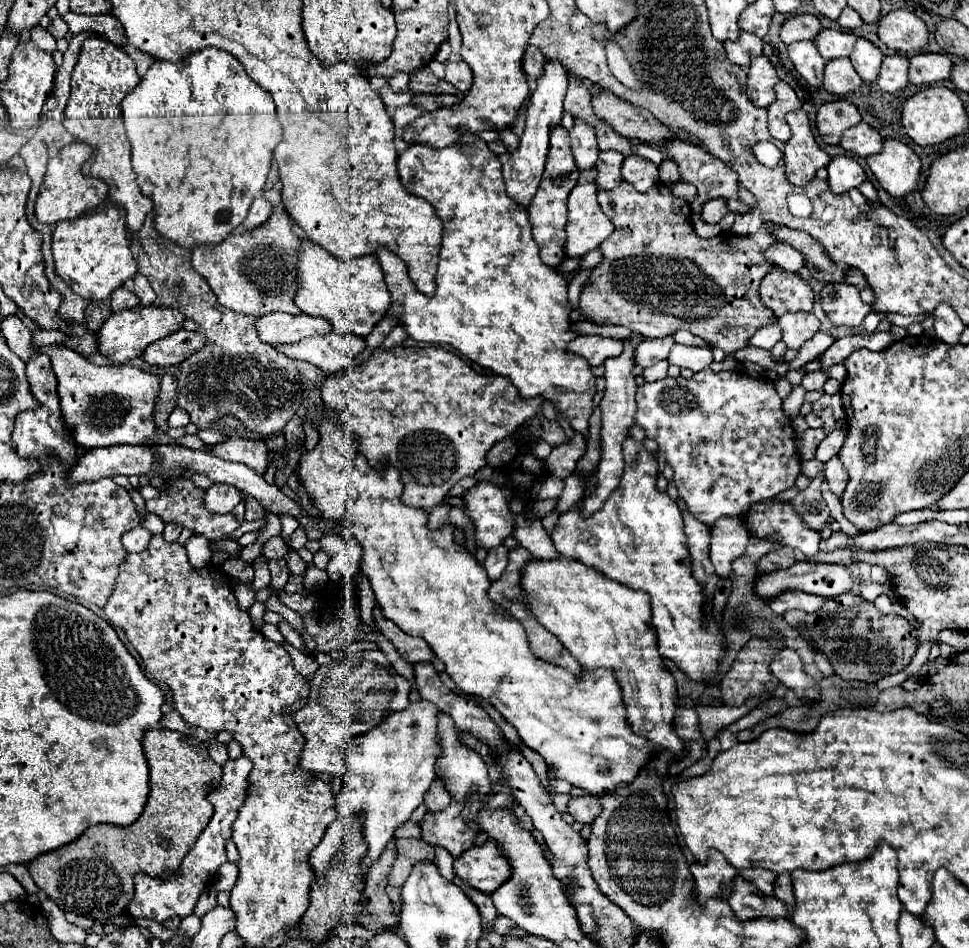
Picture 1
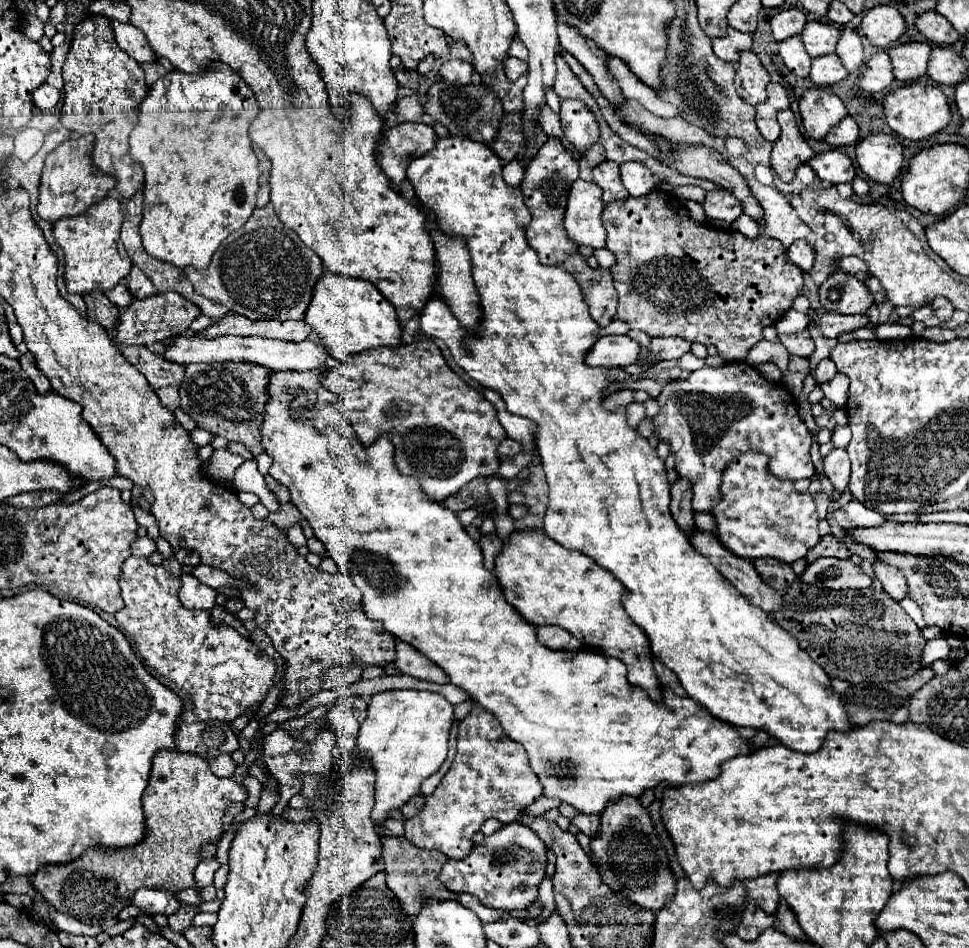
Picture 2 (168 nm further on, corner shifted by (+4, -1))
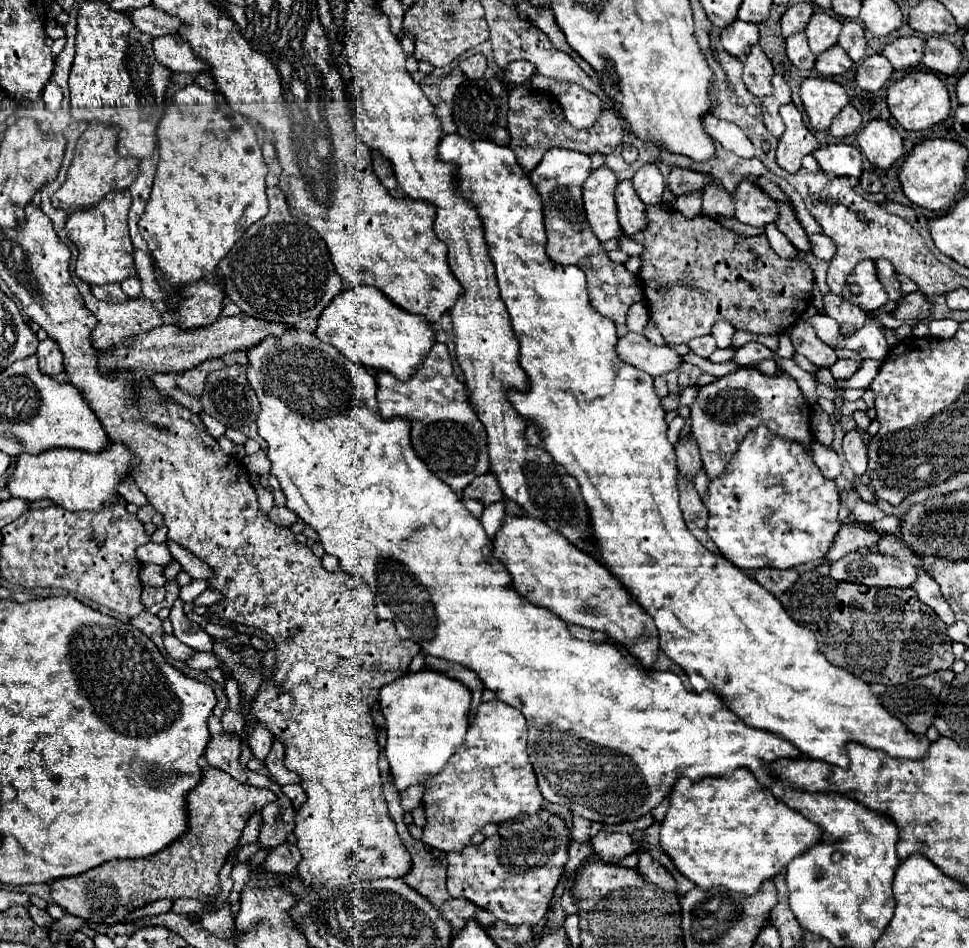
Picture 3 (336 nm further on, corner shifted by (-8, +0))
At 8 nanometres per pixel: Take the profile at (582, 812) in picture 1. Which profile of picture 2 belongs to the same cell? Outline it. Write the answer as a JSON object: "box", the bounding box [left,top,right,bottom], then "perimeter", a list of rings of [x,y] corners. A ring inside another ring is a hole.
{"box":[572,815,600,837],"perimeter":[[[576,815],[574,819],[572,819],[572,823],[584,833],[584,835],[588,835],[588,837],[596,837],[598,835],[598,831],[600,831],[600,817],[596,817],[596,815]]]}

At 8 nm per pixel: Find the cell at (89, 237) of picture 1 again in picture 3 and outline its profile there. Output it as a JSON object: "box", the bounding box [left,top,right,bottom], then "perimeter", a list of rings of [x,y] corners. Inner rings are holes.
{"box":[66,190,136,284],"perimeter":[[[128,190],[108,194],[98,206],[74,212],[68,216],[66,222],[66,234],[78,248],[78,262],[76,262],[76,274],[86,284],[110,284],[110,282],[122,282],[124,278],[136,276],[132,252],[134,246],[130,242],[128,234],[128,210],[130,210],[132,198]]]}

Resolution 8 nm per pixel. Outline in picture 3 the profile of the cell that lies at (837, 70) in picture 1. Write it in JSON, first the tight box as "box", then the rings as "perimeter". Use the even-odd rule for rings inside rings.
{"box":[816,46,854,76],"perimeter":[[[832,46],[830,50],[816,56],[816,72],[820,76],[840,76],[850,72],[852,68],[854,68],[854,62],[840,46]]]}

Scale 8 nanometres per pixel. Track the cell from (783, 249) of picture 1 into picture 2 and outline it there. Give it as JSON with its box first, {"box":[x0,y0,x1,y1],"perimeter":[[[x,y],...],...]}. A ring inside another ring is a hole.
{"box":[786,239,816,271],"perimeter":[[[804,239],[794,241],[786,253],[788,253],[788,259],[790,259],[792,263],[796,263],[802,271],[810,271],[810,269],[812,269],[816,251],[814,251],[814,247],[810,247]]]}

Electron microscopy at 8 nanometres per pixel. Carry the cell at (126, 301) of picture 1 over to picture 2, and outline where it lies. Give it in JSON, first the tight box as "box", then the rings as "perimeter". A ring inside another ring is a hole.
{"box":[106,283,134,307],"perimeter":[[[120,283],[120,285],[116,285],[114,289],[106,291],[106,297],[108,297],[114,305],[118,305],[118,307],[126,307],[126,305],[130,305],[130,303],[134,301],[132,293],[130,293],[122,283]]]}

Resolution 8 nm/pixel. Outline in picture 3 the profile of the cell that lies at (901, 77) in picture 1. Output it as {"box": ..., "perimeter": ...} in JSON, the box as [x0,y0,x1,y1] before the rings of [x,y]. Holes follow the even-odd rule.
{"box":[856,54,894,92],"perimeter":[[[874,54],[858,64],[856,82],[862,90],[878,92],[886,82],[892,80],[892,74],[894,74],[892,64],[882,54]]]}

